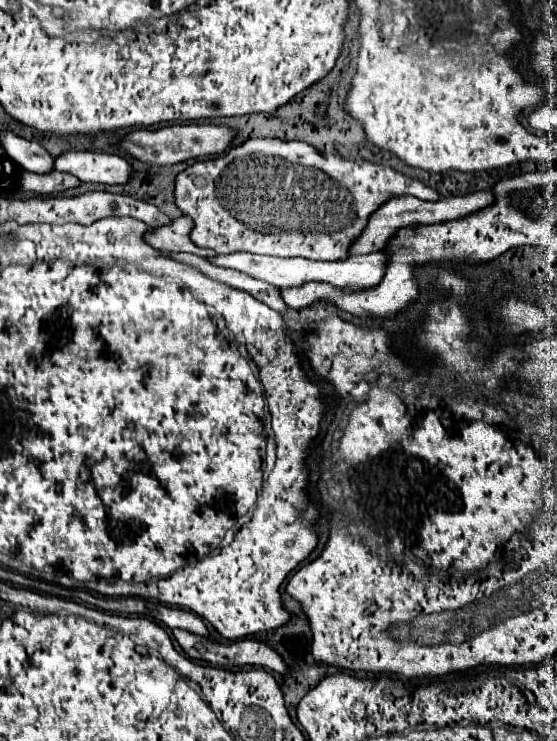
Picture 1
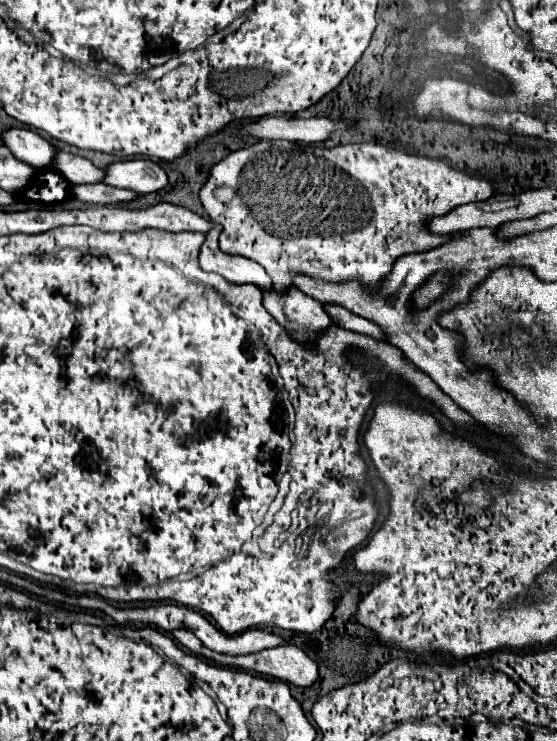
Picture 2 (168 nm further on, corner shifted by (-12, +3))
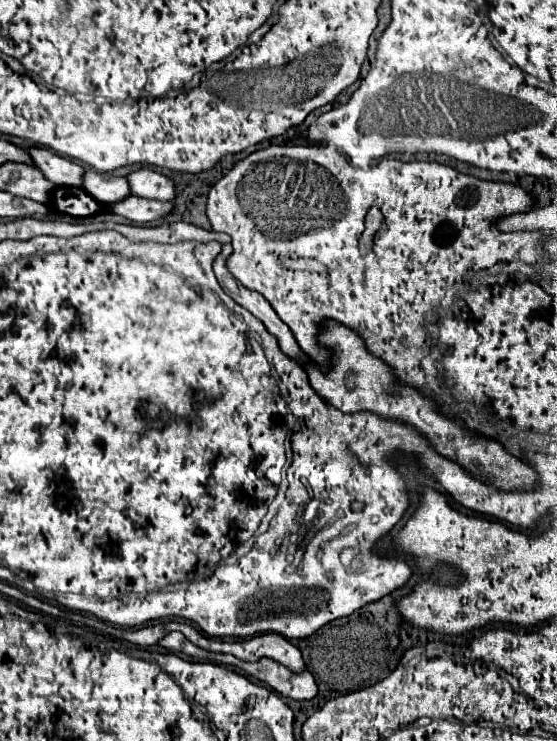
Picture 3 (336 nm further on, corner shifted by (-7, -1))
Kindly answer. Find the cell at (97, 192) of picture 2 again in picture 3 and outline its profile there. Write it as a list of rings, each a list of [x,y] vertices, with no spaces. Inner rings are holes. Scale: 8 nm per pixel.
[[[137,195],[125,197],[125,199],[115,201],[115,203],[105,203],[105,209],[109,213],[121,215],[121,217],[135,221],[135,223],[149,223],[149,221],[161,219],[163,215],[167,215],[171,211],[171,207],[173,207],[173,203],[151,201],[151,199],[143,199]]]

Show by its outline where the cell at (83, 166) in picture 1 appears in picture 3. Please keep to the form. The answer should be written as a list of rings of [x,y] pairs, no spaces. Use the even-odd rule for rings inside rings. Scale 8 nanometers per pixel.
[[[137,169],[127,175],[127,181],[133,195],[157,201],[171,201],[175,197],[173,181],[153,169]]]

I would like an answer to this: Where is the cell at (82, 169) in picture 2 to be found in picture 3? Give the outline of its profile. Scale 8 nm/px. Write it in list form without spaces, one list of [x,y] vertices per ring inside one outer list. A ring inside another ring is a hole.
[[[85,169],[83,173],[83,185],[81,185],[93,199],[105,203],[105,201],[119,201],[119,197],[131,195],[127,179],[115,177],[109,173],[99,173],[93,169]]]

